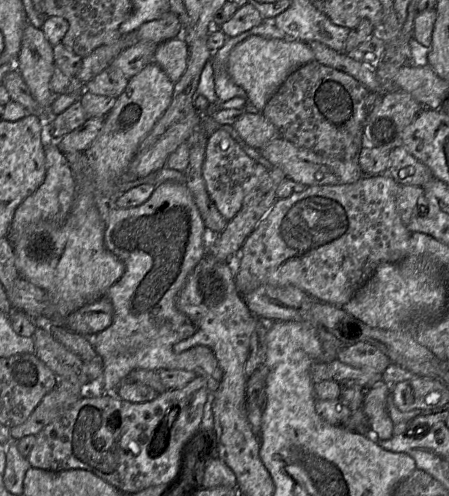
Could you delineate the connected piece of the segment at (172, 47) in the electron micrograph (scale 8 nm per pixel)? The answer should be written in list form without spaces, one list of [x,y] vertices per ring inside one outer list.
[[[180,36],[159,45],[154,54],[154,62],[176,83],[187,69],[188,57],[189,46]]]

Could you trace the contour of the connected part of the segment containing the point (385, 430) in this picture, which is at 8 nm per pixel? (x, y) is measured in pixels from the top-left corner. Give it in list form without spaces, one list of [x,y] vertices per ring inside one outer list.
[[[385,382],[368,389],[365,394],[362,410],[369,421],[373,436],[377,441],[393,437],[394,423],[387,410],[387,399],[390,386]]]

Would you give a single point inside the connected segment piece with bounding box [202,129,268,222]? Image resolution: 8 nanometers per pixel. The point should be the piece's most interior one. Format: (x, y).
(229, 174)

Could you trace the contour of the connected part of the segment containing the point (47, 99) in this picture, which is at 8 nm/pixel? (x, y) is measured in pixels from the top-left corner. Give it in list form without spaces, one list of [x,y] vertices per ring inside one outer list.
[[[27,24],[23,31],[21,49],[15,60],[16,68],[29,87],[34,99],[45,109],[54,100],[50,80],[55,70],[53,46],[41,27]]]

